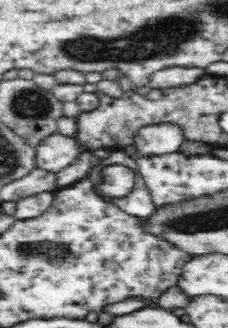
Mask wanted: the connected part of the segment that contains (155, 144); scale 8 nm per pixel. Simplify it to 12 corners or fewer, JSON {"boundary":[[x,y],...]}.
{"boundary":[[159,123],[139,129],[133,148],[141,154],[178,152],[183,126]]}

